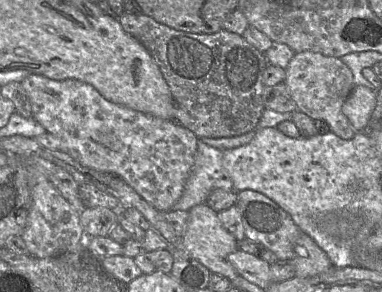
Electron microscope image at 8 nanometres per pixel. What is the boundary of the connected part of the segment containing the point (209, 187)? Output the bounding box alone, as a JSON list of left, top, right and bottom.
[171,140,233,211]

